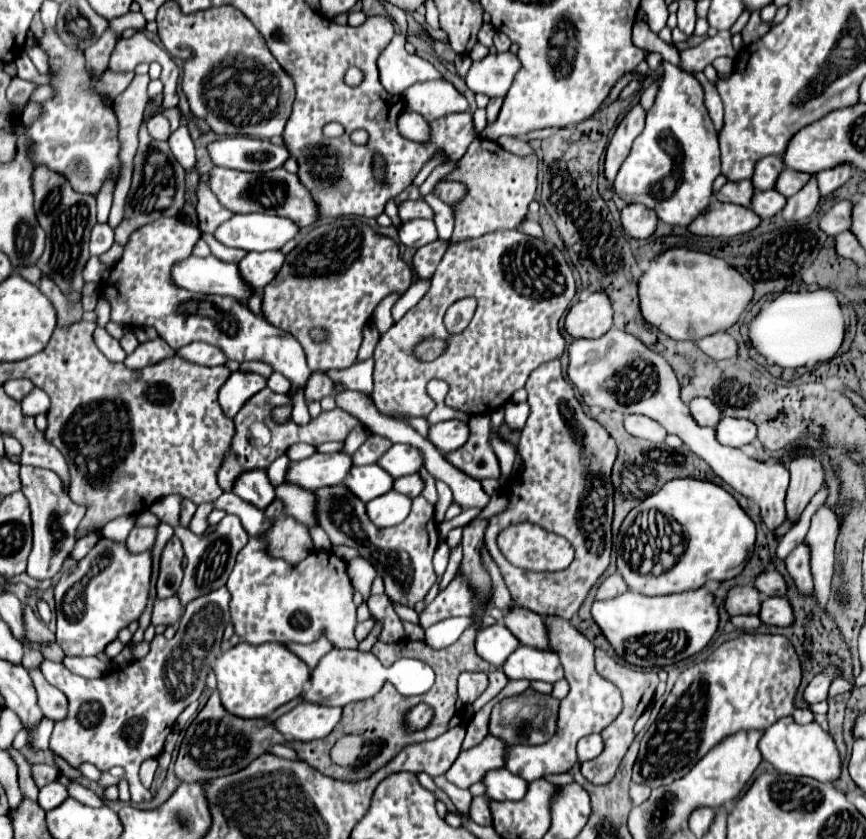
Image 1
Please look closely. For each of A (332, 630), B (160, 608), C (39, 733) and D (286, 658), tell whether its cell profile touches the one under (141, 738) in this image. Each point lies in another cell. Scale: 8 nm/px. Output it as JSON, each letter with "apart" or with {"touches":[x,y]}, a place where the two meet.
{"A":{"touches":[228,602]},"B":{"touches":[180,617]},"C":{"touches":[51,734]},"D":{"touches":[216,658]}}

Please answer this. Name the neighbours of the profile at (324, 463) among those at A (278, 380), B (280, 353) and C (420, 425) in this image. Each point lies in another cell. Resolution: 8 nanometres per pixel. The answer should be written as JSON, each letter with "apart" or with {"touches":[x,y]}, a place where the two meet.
{"A":"apart","B":"apart","C":"apart"}

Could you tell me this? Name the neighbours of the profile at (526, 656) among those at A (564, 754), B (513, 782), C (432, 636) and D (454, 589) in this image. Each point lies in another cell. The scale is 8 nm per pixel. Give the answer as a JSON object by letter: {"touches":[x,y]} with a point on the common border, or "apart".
{"A":{"touches":[559,660]},"B":"apart","C":"apart","D":"apart"}

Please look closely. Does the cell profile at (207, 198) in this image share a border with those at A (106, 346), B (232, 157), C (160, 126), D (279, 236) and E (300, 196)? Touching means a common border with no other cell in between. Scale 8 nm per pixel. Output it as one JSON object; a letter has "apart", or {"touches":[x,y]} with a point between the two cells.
{"A":"apart","B":"apart","C":"apart","D":{"touches":[223,222]},"E":{"touches":[219,200]}}

